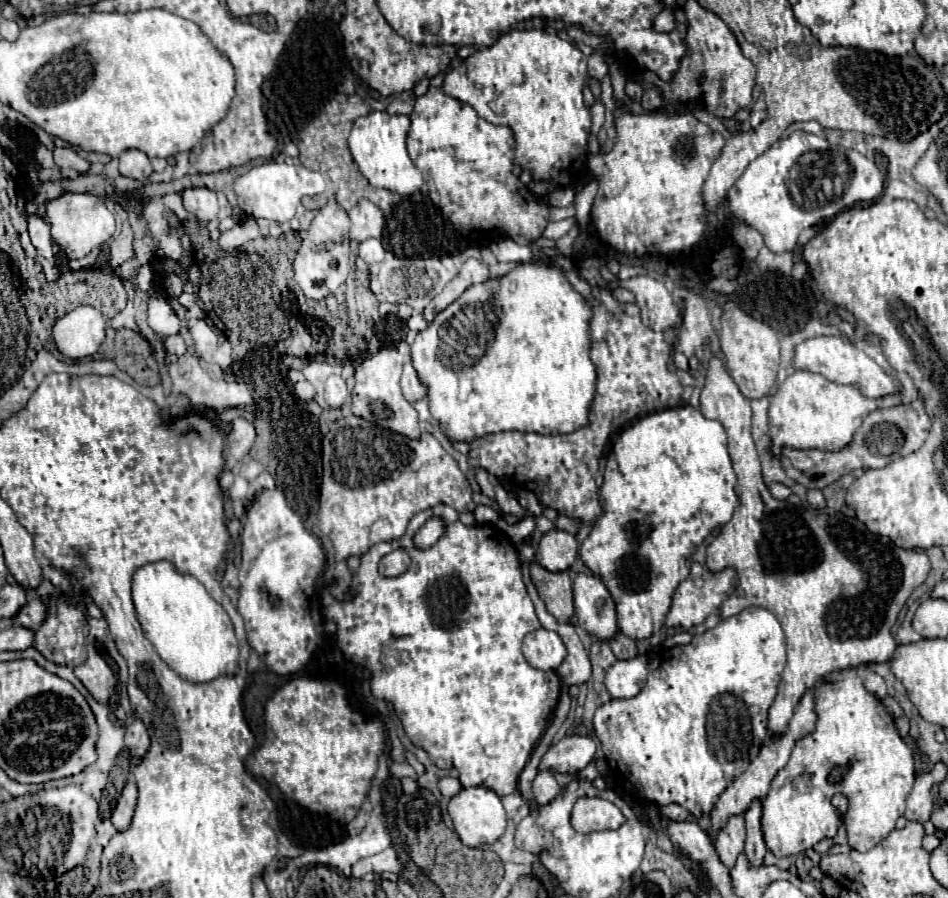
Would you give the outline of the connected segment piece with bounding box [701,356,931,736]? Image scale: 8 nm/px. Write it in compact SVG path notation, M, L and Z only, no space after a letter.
M711 356L709 358L709 368L707 368L707 380L705 380L705 386L703 386L703 392L701 392L701 414L705 418L713 418L713 420L719 420L727 432L727 442L729 442L729 456L731 456L731 462L733 462L733 470L737 474L737 496L739 496L739 506L733 514L733 518L721 528L721 534L715 536L715 540L707 546L707 568L711 572L719 572L719 570L725 570L725 568L733 568L739 576L739 586L735 594L731 594L723 604L721 604L721 618L729 618L731 614L739 614L739 610L745 610L749 606L759 606L759 608L765 608L769 612L775 614L775 618L781 622L783 626L783 632L785 632L785 638L787 638L787 666L783 670L783 680L779 684L779 692L777 692L777 698L773 702L773 706L769 708L769 732L773 736L779 736L787 730L787 724L795 712L795 706L799 704L801 696L811 690L819 680L823 680L825 676L829 676L833 670L843 670L843 668L857 668L861 664L871 664L871 662L887 662L891 658L891 654L895 652L897 644L891 636L891 626L895 624L897 620L897 614L899 610L903 608L905 600L909 598L909 594L919 586L923 584L923 580L927 578L931 566L929 566L929 558L925 552L917 552L917 550L905 550L905 548L899 548L895 546L887 536L879 536L879 534L873 534L867 530L867 526L863 522L859 522L857 518L849 518L849 516L829 516L829 514L813 514L805 508L797 508L789 502L779 502L771 496L771 492L767 490L767 486L763 484L763 476L761 476L761 462L759 462L759 454L757 454L757 448L753 444L753 438L751 438L751 408L749 408L749 402L743 398L743 394L739 392L737 384L733 382L733 378L729 376L729 372L725 370L723 366L723 360L721 358L715 358Z

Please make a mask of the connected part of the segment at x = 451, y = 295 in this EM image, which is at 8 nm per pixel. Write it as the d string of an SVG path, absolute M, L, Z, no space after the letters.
M469 258L461 272L445 286L445 290L441 294L437 294L429 304L427 308L423 310L423 318L427 322L431 322L435 318L435 314L439 314L439 310L445 310L451 302L455 302L455 298L459 298L463 294L463 290L467 290L467 286L475 284L475 282L485 282L489 278L489 272L487 272L487 266L481 262L481 260L475 260L475 258Z

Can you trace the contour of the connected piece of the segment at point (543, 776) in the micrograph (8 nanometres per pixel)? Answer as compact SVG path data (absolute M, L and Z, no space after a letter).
M539 772L537 778L533 780L533 796L539 806L549 804L557 796L561 796L563 788L555 782L555 776L551 772Z

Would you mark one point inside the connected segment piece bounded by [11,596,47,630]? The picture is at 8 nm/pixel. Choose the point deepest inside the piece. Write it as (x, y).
(31, 614)

